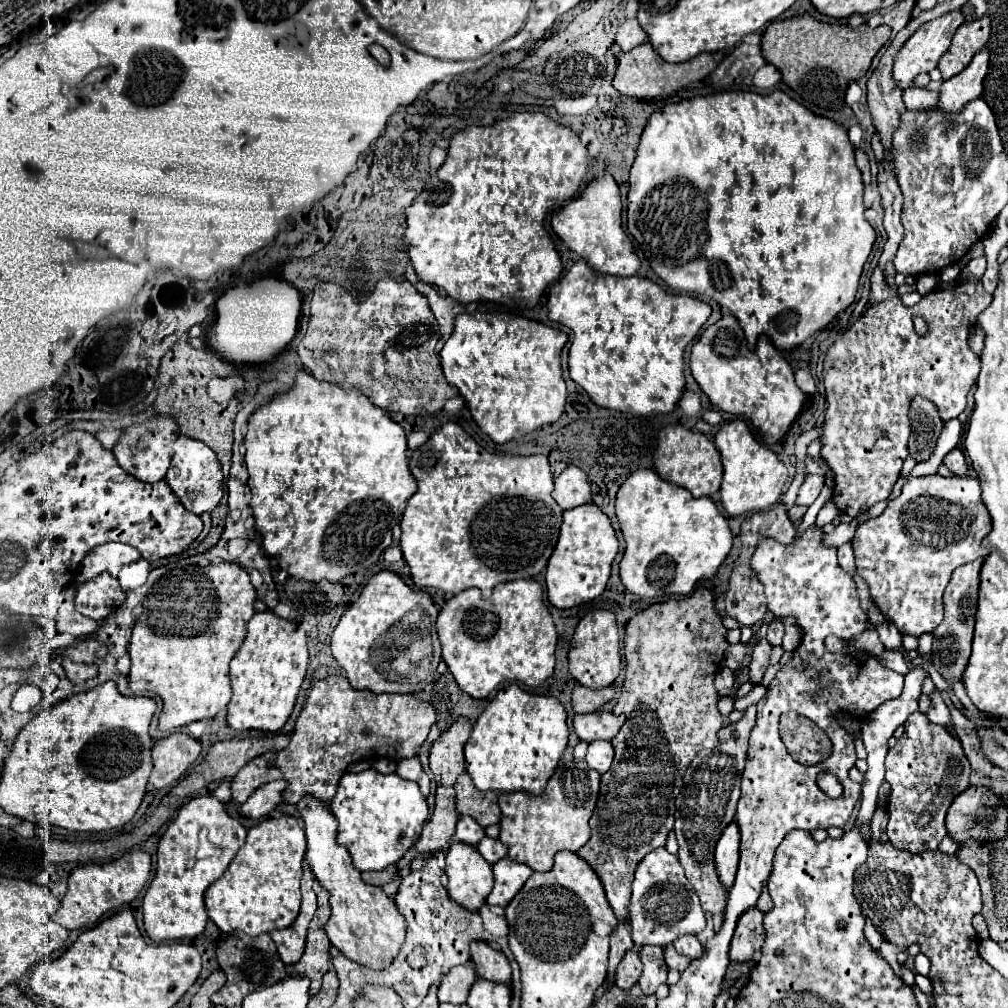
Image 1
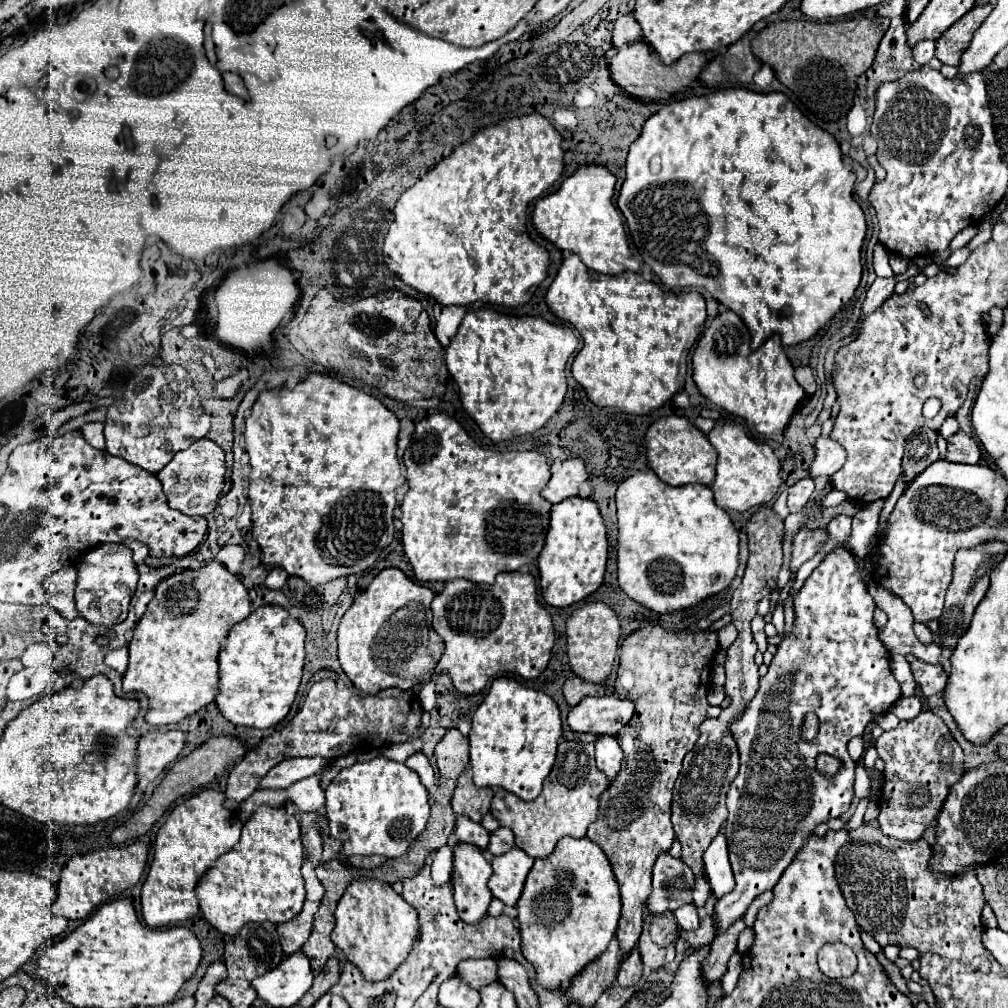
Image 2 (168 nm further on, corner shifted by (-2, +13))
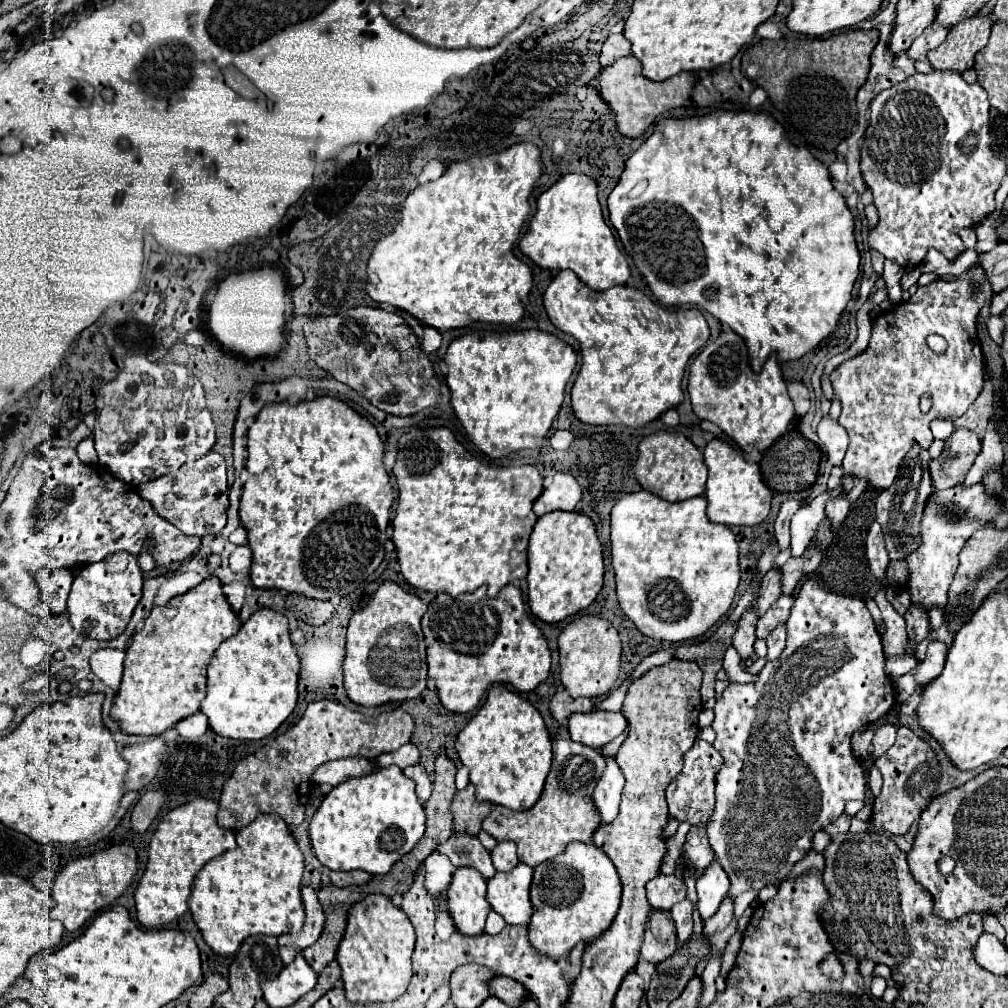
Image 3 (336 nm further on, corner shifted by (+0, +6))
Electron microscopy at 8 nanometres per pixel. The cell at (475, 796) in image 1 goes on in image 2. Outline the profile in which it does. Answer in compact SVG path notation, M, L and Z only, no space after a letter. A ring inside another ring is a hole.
M467 766L463 770L463 774L459 776L455 794L451 798L451 806L453 806L455 814L465 814L471 820L481 822L483 814L489 812L489 808L491 808L491 800L493 800L493 790L491 788L477 788L473 784L471 768Z

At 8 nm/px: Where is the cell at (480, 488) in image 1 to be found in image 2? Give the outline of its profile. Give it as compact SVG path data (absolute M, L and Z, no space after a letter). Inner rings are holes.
M431 414L417 424L411 444L403 454L403 462L407 468L409 490L401 502L401 542L417 580L447 582L465 578L477 584L493 584L499 566L501 572L513 572L539 558L545 546L553 506L541 496L543 486L551 478L545 454L535 450L495 452L481 448L455 418Z

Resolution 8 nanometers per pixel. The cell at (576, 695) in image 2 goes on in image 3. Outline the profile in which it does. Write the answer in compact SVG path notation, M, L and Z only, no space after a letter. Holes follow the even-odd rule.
M557 691L549 703L549 709L551 709L551 715L555 721L563 723L567 721L567 717L571 713L589 713L593 709L593 701L591 699L585 699L585 697L579 697L579 699L571 699L567 691Z

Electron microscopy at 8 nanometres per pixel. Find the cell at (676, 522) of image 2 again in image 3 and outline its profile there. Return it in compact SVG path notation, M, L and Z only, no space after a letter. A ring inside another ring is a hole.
M637 491L623 495L611 511L611 563L615 569L619 605L647 637L669 643L697 639L705 635L733 603L741 581L737 539L729 527L711 523L705 515L705 507L705 497L669 503L649 491Z

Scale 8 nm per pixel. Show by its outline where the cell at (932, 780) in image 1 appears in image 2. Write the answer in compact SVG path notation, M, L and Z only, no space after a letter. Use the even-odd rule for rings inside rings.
M923 710L913 720L903 720L895 730L883 732L875 740L879 758L885 762L885 786L879 808L879 828L897 840L919 840L937 822L945 796L963 776L965 754L951 736L945 722L931 710Z

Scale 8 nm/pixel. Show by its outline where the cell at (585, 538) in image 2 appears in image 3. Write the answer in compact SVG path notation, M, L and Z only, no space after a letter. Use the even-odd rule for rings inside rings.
M553 511L537 519L527 549L527 601L531 613L545 623L559 623L589 607L603 585L603 549L593 521L583 513Z

